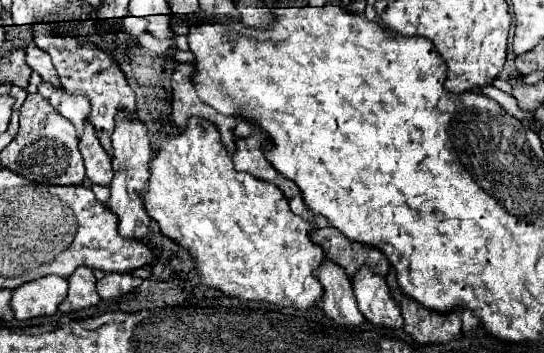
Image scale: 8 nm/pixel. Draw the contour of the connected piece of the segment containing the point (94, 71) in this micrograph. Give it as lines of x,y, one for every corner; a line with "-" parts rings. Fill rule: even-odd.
40,24
40,26
32,26
32,28
34,28
34,44
50,54
50,58
54,62
54,68
58,70
58,78
60,78
64,90
70,92
70,94
78,94
80,92
80,94
88,96
90,106
92,106
90,124
96,128
100,144
104,146
104,150
112,156
114,150
112,150
112,144
110,144
110,136
114,132
116,114
120,112
120,108
124,108
122,112
126,112
126,114
134,114
136,112
134,92
128,86
126,76
112,62
112,58
108,54
104,54
102,50
96,50
96,46
90,44
86,38
52,36
54,34
54,24

